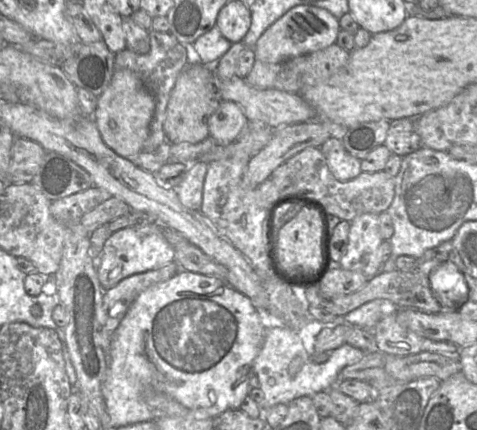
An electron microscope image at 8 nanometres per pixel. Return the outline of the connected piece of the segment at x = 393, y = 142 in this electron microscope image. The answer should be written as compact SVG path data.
M400 118L390 122L384 145L391 153L406 156L422 147L422 140L414 129L415 118Z

